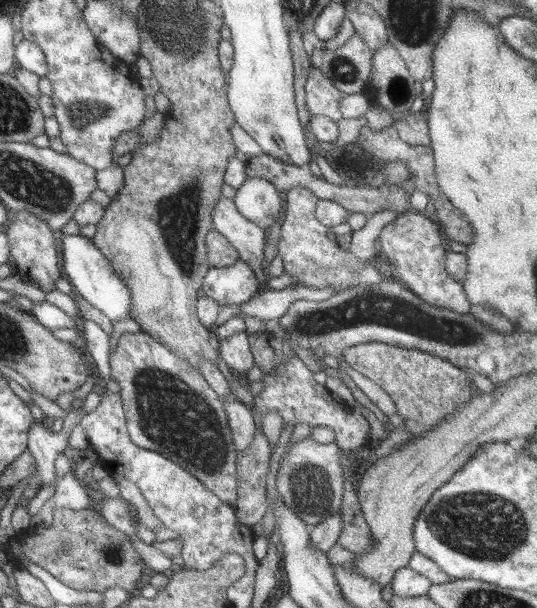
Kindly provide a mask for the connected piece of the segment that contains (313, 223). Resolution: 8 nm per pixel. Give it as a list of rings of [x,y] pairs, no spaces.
[[[293,188],[287,191],[287,211],[280,228],[279,256],[284,264],[284,273],[296,278],[300,284],[309,288],[327,288],[334,286],[337,293],[352,286],[379,284],[387,278],[375,267],[374,260],[360,263],[349,250],[339,246],[337,240],[327,236],[328,226],[316,217],[318,196],[307,188]]]

